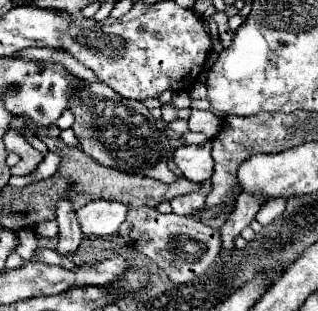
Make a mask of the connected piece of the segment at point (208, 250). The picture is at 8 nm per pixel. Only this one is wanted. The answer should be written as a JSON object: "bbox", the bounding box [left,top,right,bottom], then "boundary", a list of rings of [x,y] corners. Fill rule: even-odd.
{"bbox":[118,207,220,283],"boundary":[[[132,207],[118,231],[126,241],[134,243],[140,253],[150,257],[174,283],[188,283],[208,271],[220,253],[220,231],[192,217],[162,215],[154,207]]]}

